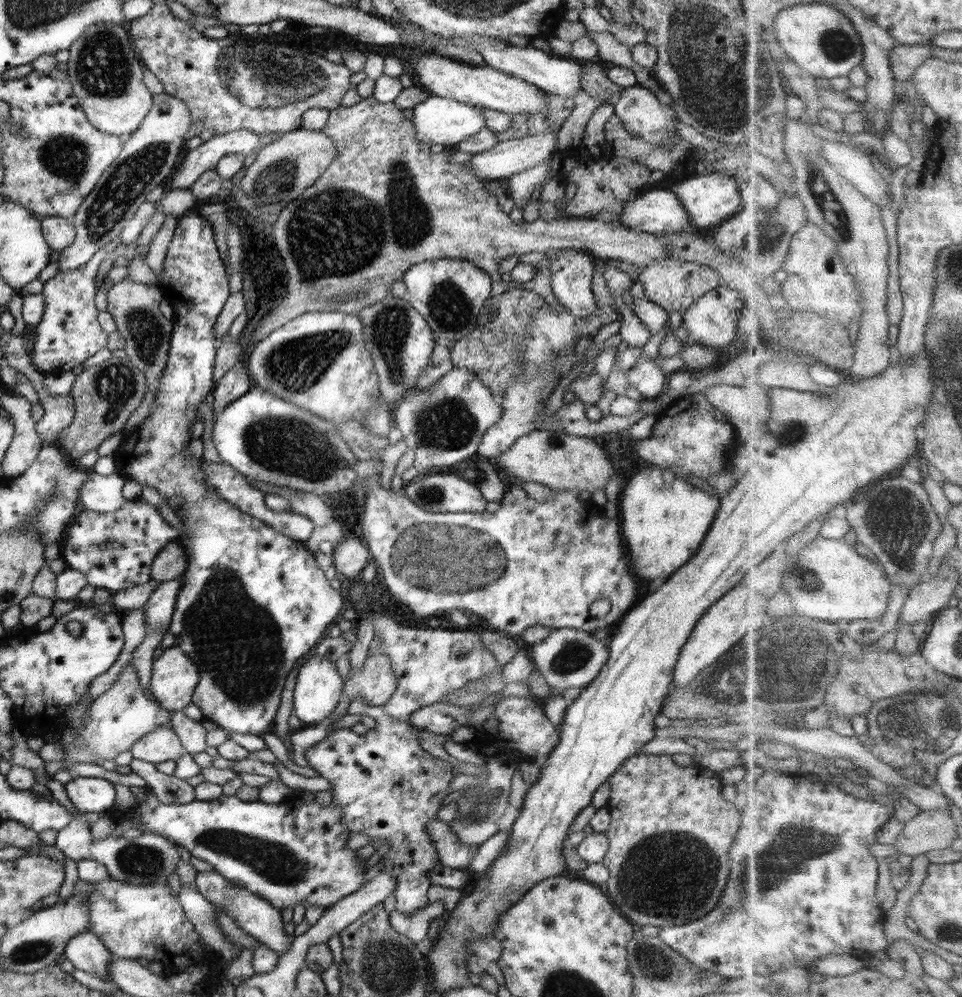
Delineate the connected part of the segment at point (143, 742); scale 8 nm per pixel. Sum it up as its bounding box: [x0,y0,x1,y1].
[130,728,185,764]

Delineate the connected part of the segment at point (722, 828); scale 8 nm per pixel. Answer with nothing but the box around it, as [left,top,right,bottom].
[601,753,741,929]

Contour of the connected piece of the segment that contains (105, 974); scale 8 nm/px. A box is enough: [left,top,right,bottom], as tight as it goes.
[64,932,114,981]

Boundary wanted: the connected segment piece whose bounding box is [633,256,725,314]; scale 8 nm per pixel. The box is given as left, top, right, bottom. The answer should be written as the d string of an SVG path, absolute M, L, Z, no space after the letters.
M668 256L668 258L662 258L662 260L654 260L648 266L638 267L641 268L641 273L638 279L633 282L641 282L644 286L647 300L650 300L658 307L664 308L668 313L678 311L682 314L696 300L699 300L700 296L704 296L706 292L710 292L725 283L725 280L714 268L686 260L678 260L674 256Z

